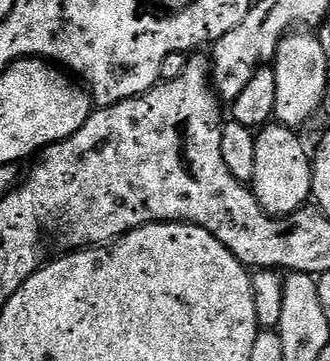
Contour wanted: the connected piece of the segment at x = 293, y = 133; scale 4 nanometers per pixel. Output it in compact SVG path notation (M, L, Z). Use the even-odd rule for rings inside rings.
M270 123L256 134L255 143L255 175L251 182L253 193L257 196L259 207L273 217L286 217L295 211L306 208L313 192L313 163L311 153L305 150L305 145L300 141L298 130L288 129L280 123Z

